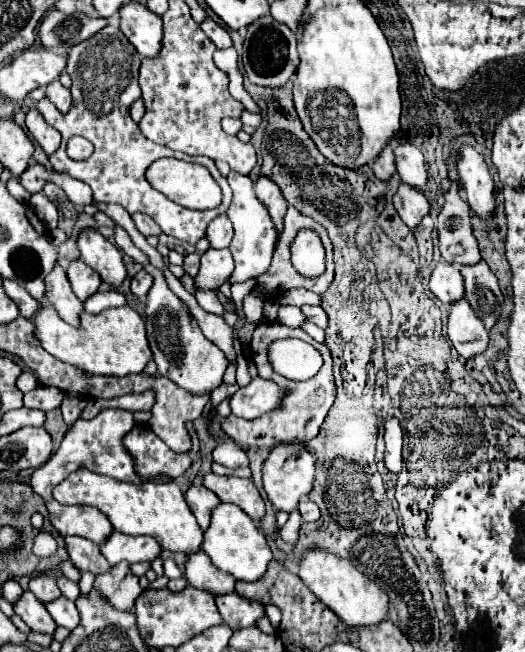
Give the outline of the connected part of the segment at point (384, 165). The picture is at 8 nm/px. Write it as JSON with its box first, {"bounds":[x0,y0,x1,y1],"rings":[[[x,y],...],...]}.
{"bounds":[372,139,396,181],"rings":[[[390,139],[390,141],[386,143],[386,147],[380,151],[380,155],[376,157],[376,161],[372,163],[372,171],[376,173],[376,177],[380,177],[380,179],[384,179],[384,181],[388,181],[388,179],[396,173],[394,153],[392,153],[392,141],[394,141],[394,139]]]}

